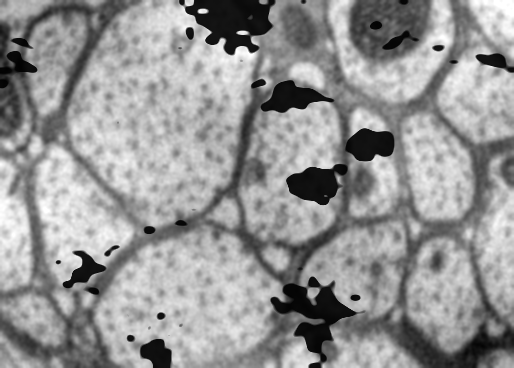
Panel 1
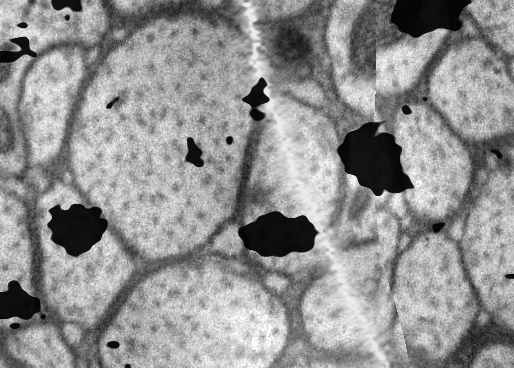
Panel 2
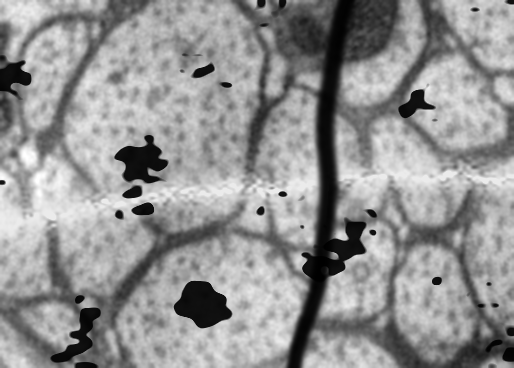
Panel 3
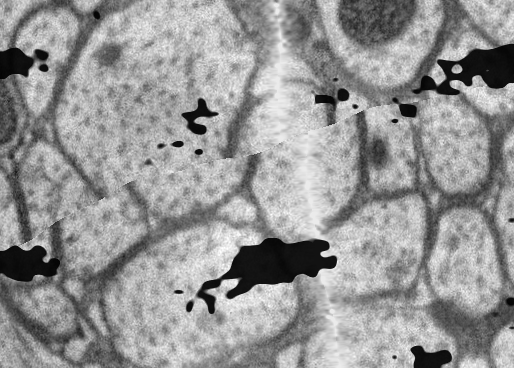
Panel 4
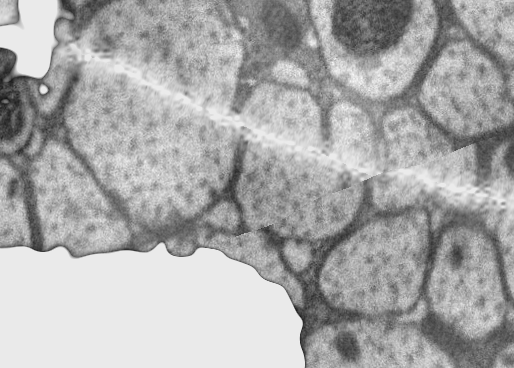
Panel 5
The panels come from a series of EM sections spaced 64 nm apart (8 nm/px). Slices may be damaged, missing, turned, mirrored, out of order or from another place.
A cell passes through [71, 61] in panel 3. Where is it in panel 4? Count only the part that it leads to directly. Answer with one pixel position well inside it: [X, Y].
[46, 42]

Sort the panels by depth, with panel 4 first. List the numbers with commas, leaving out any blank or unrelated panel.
4, 5, 1, 3, 2

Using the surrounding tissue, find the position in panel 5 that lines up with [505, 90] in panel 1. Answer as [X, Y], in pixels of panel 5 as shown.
[486, 91]

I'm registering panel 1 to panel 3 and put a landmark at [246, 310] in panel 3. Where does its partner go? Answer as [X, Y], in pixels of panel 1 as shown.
[222, 309]

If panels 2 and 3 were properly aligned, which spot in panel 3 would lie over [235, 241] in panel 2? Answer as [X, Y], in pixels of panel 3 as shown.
[260, 221]

